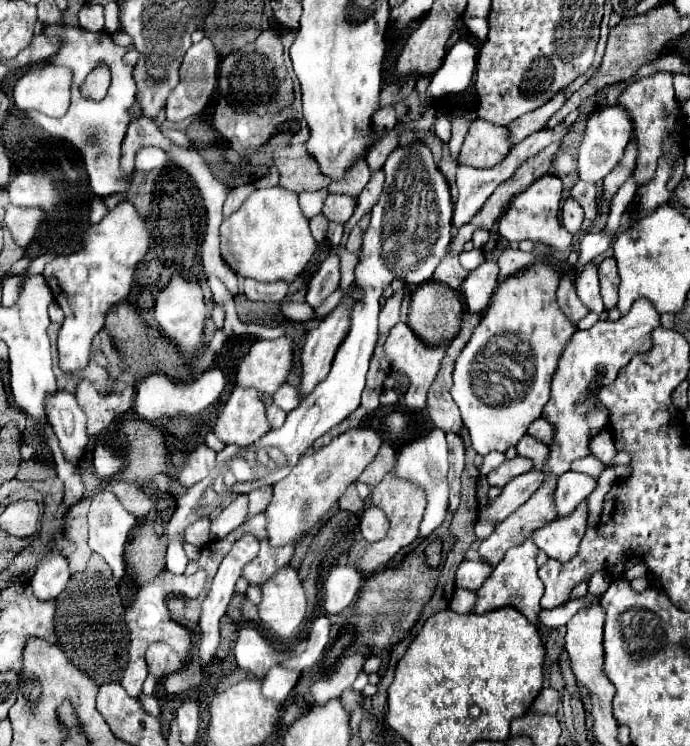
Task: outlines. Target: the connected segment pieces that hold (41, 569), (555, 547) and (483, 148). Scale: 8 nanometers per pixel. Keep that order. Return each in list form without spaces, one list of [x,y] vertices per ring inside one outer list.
[[[51,552],[43,556],[43,560],[39,562],[31,578],[33,594],[39,600],[55,600],[67,588],[69,578],[71,578],[71,572],[69,572],[67,558],[63,558],[57,552]]]
[[[583,500],[569,516],[561,516],[533,532],[535,544],[553,560],[569,562],[579,548],[587,530],[587,500]]]
[[[477,118],[469,126],[469,134],[463,142],[459,164],[467,164],[473,168],[493,168],[497,166],[509,152],[509,128],[499,124],[489,124],[487,120]]]

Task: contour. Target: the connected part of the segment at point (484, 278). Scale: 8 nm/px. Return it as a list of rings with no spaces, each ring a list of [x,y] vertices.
[[[485,260],[479,268],[475,268],[461,284],[461,292],[465,296],[465,306],[467,312],[473,314],[483,314],[485,308],[489,306],[491,294],[497,288],[497,274],[499,274],[499,266],[497,262],[489,262]]]

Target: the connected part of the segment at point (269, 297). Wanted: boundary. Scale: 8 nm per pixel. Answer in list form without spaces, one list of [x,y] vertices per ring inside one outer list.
[[[251,278],[245,280],[245,296],[253,302],[281,302],[287,290],[289,290],[289,284],[285,282],[265,284],[265,282],[257,282]]]

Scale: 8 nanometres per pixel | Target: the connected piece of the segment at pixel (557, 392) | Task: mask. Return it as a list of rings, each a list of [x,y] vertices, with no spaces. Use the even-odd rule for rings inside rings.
[[[641,298],[633,304],[629,314],[611,322],[597,322],[589,330],[577,330],[561,352],[561,360],[557,372],[551,382],[551,398],[543,408],[543,418],[553,424],[553,440],[549,444],[549,456],[543,468],[531,468],[529,472],[515,476],[501,492],[499,498],[491,500],[483,518],[503,522],[511,512],[515,512],[529,496],[543,484],[549,476],[561,476],[571,468],[573,460],[589,456],[589,442],[601,430],[609,428],[609,412],[605,412],[603,404],[597,404],[597,392],[601,386],[611,384],[617,378],[617,372],[629,364],[635,354],[647,352],[651,348],[651,332],[661,326],[661,314],[649,304],[649,300]]]

